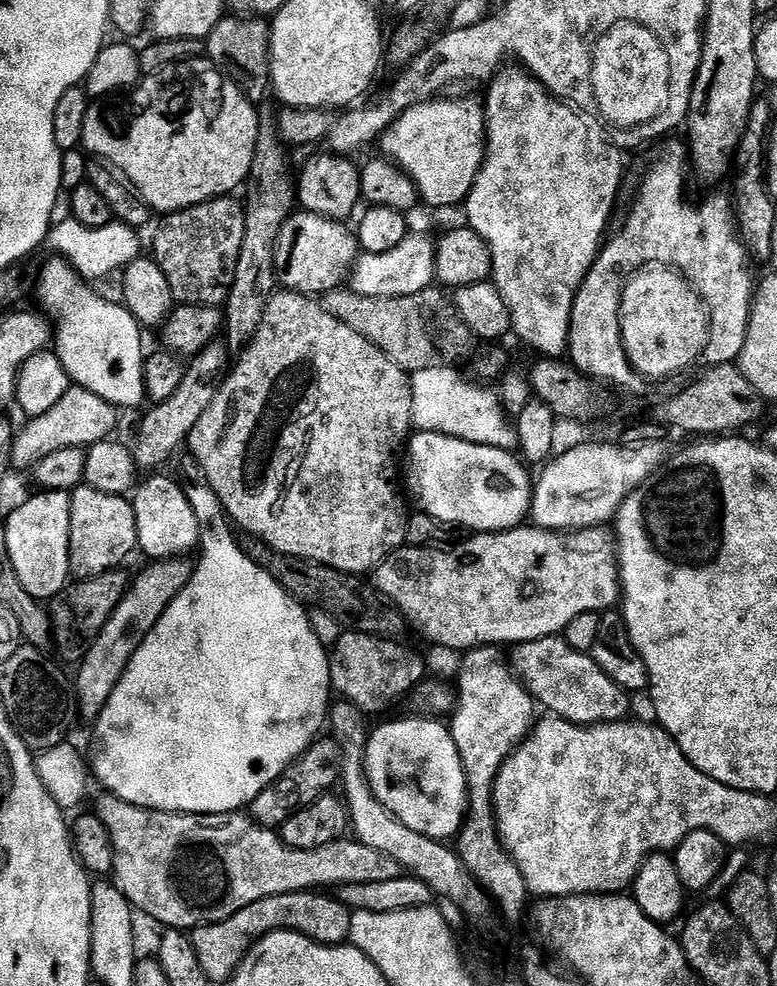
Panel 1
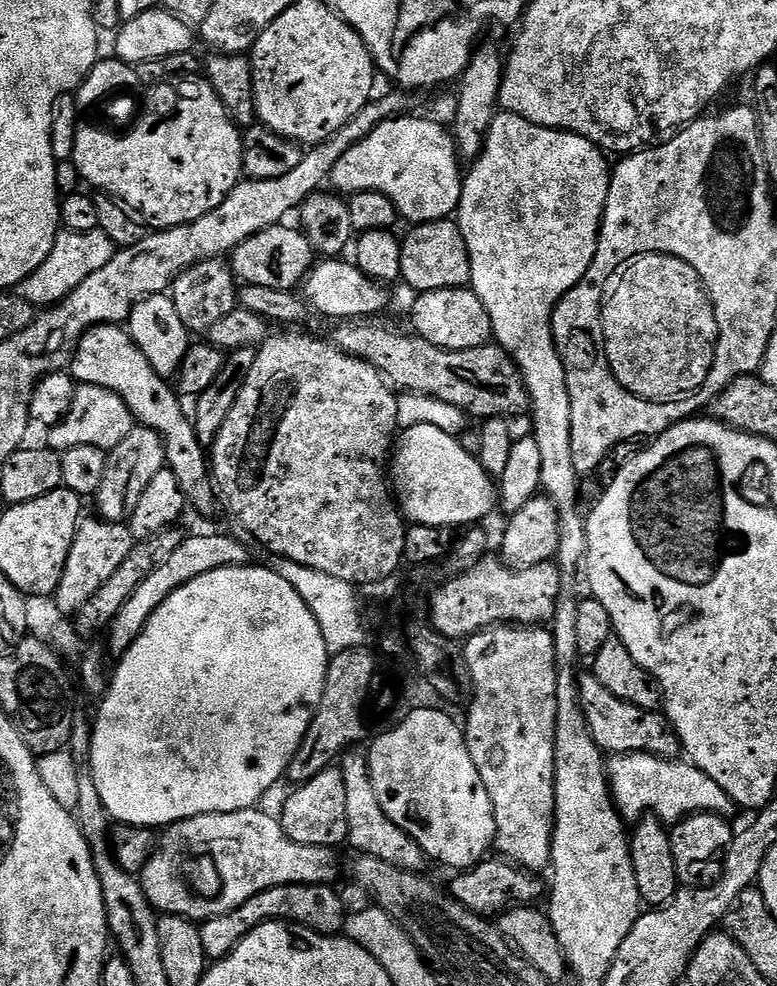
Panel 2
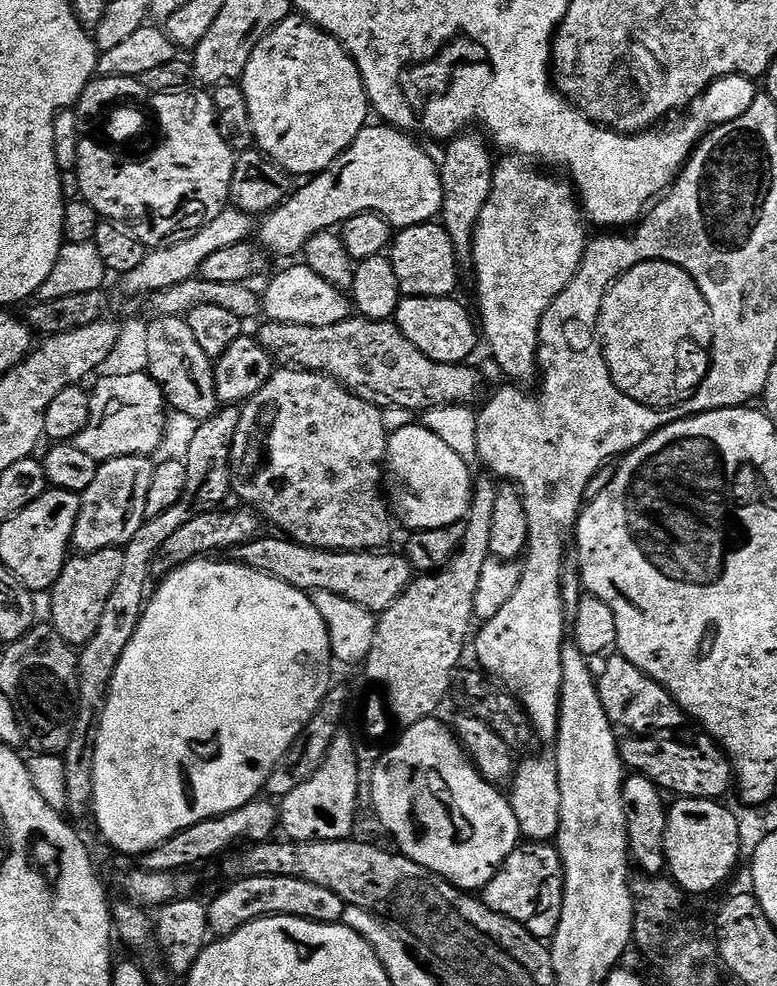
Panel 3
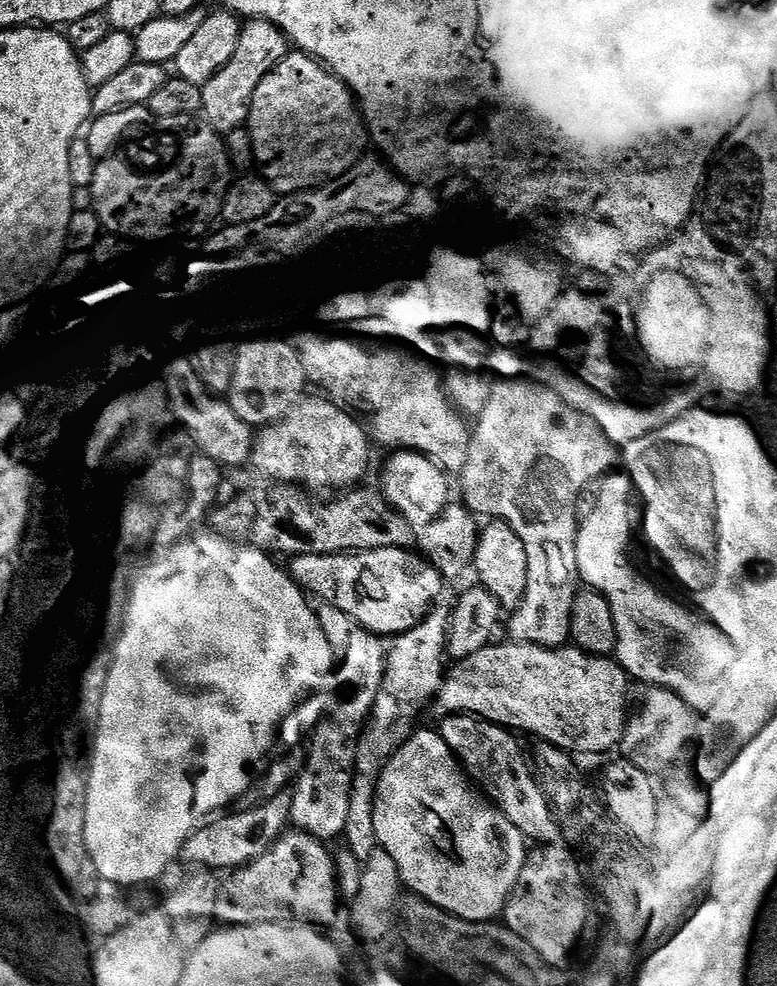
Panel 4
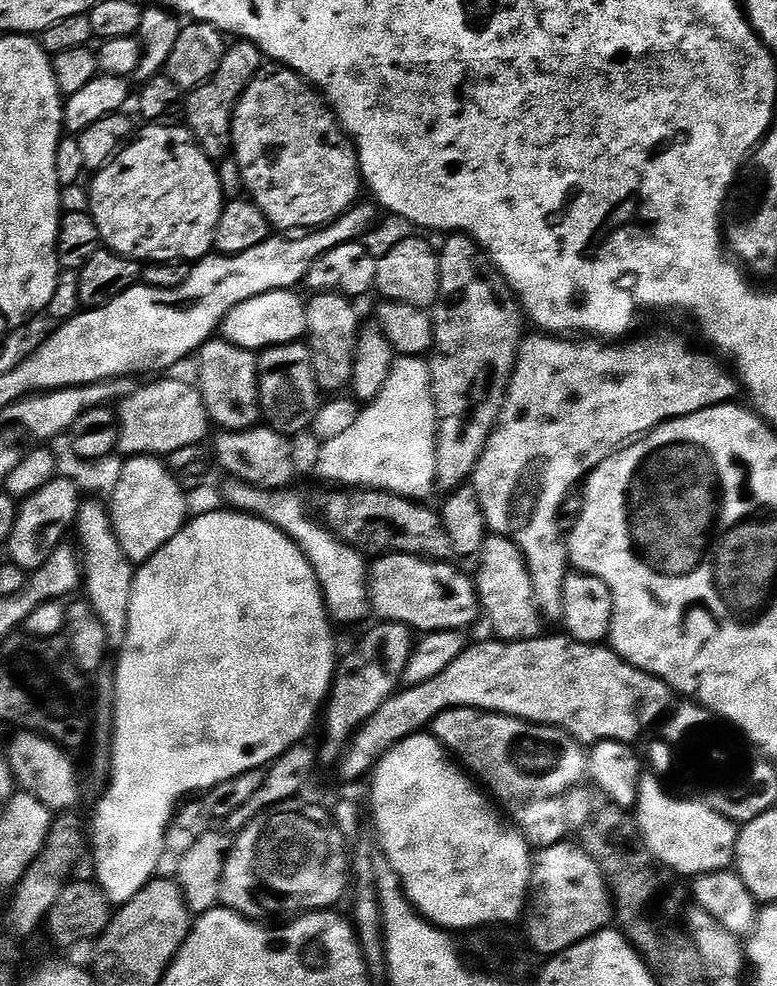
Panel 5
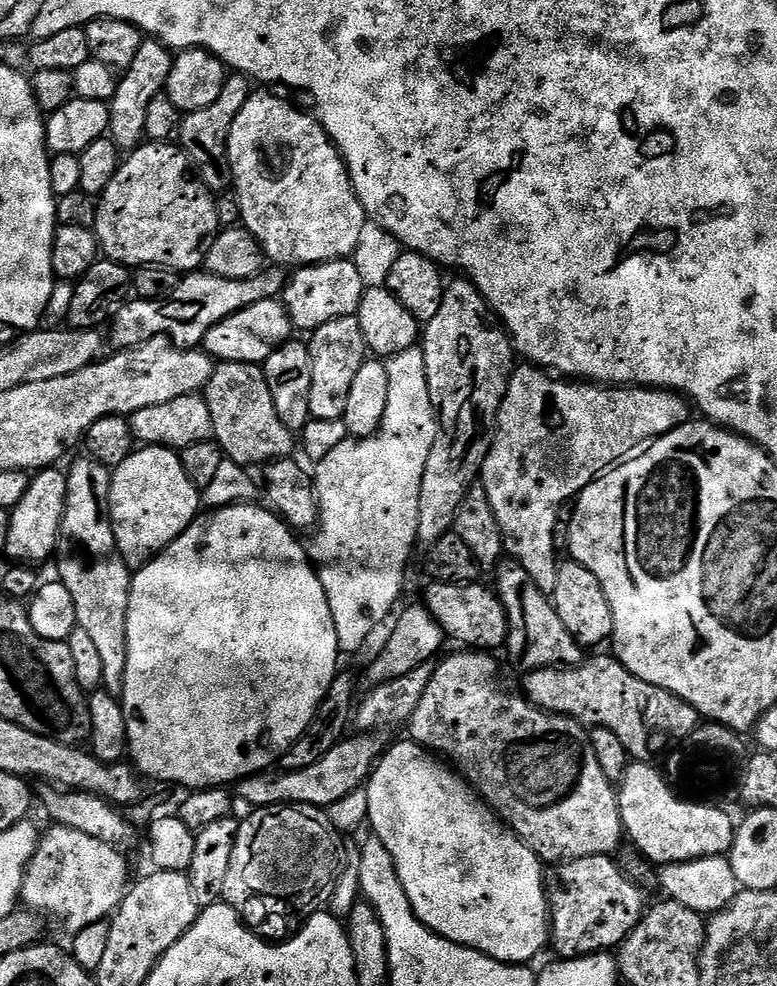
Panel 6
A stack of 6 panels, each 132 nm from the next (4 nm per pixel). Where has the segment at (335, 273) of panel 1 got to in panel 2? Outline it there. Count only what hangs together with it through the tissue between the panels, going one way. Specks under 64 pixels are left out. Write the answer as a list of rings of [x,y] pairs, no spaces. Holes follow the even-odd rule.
[[[287,223],[275,224],[246,238],[230,253],[230,267],[241,285],[266,286],[270,290],[291,292],[303,285],[314,267],[312,243],[299,227],[287,228]]]

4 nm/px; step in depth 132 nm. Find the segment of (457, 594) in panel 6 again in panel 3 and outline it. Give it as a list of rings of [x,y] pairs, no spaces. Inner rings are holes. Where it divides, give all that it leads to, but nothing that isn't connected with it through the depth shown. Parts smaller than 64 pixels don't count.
[[[261,534],[231,549],[230,556],[235,563],[244,564],[250,570],[258,570],[275,580],[286,582],[299,592],[330,592],[358,602],[377,614],[390,605],[408,588],[414,579],[414,569],[403,555],[395,556],[392,550],[374,552],[327,552],[321,548],[302,546],[280,534]]]

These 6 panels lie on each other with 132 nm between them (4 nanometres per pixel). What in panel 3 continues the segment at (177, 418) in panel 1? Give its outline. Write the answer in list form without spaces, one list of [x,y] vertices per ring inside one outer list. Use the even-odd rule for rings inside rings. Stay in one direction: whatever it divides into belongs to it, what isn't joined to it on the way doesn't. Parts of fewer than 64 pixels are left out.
[[[147,455],[123,456],[105,460],[100,464],[94,482],[79,493],[80,509],[74,526],[71,547],[77,553],[97,552],[107,548],[123,549],[125,544],[138,534],[148,519],[146,498],[150,495],[150,482],[154,479],[156,464]]]

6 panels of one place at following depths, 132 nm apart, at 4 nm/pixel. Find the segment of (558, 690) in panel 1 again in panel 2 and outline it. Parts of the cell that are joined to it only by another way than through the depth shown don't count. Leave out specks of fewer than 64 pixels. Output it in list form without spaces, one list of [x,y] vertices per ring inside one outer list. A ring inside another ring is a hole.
[[[591,674],[581,675],[579,681],[580,705],[590,726],[590,734],[601,752],[617,756],[625,756],[628,752],[645,752],[665,758],[681,755],[678,734],[663,711],[647,712],[630,702],[622,702],[622,698],[614,698],[614,694],[610,694],[610,690],[606,690],[606,686],[602,686],[602,682]]]

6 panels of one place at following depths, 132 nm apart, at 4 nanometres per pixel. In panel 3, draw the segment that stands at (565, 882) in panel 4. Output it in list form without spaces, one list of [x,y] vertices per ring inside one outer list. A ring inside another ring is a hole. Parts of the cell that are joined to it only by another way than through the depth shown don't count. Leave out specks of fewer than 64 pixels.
[[[524,842],[500,863],[494,878],[482,890],[482,899],[497,916],[518,922],[539,940],[551,941],[562,918],[564,867],[560,850],[552,842]]]

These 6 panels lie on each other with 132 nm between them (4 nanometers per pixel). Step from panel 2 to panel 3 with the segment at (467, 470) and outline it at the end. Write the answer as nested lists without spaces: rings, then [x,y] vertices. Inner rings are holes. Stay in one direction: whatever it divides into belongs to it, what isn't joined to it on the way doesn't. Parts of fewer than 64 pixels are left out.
[[[417,422],[391,433],[386,457],[386,492],[395,519],[399,523],[401,520],[408,530],[461,523],[472,505],[474,472],[468,468],[471,468],[469,461],[450,450],[450,446],[423,423]]]

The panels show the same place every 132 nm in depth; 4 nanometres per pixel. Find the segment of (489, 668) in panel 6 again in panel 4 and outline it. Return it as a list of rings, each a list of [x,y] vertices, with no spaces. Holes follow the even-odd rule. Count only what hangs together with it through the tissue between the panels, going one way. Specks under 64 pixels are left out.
[[[448,714],[441,720],[444,721],[438,725],[438,731],[450,746],[452,755],[458,758],[465,773],[487,793],[491,803],[502,814],[506,814],[514,826],[518,826],[520,833],[532,842],[551,842],[557,839],[558,824],[553,809],[540,788],[529,753],[526,748],[524,752],[520,745],[521,737],[503,724],[493,724],[491,720],[481,720],[478,716]]]

